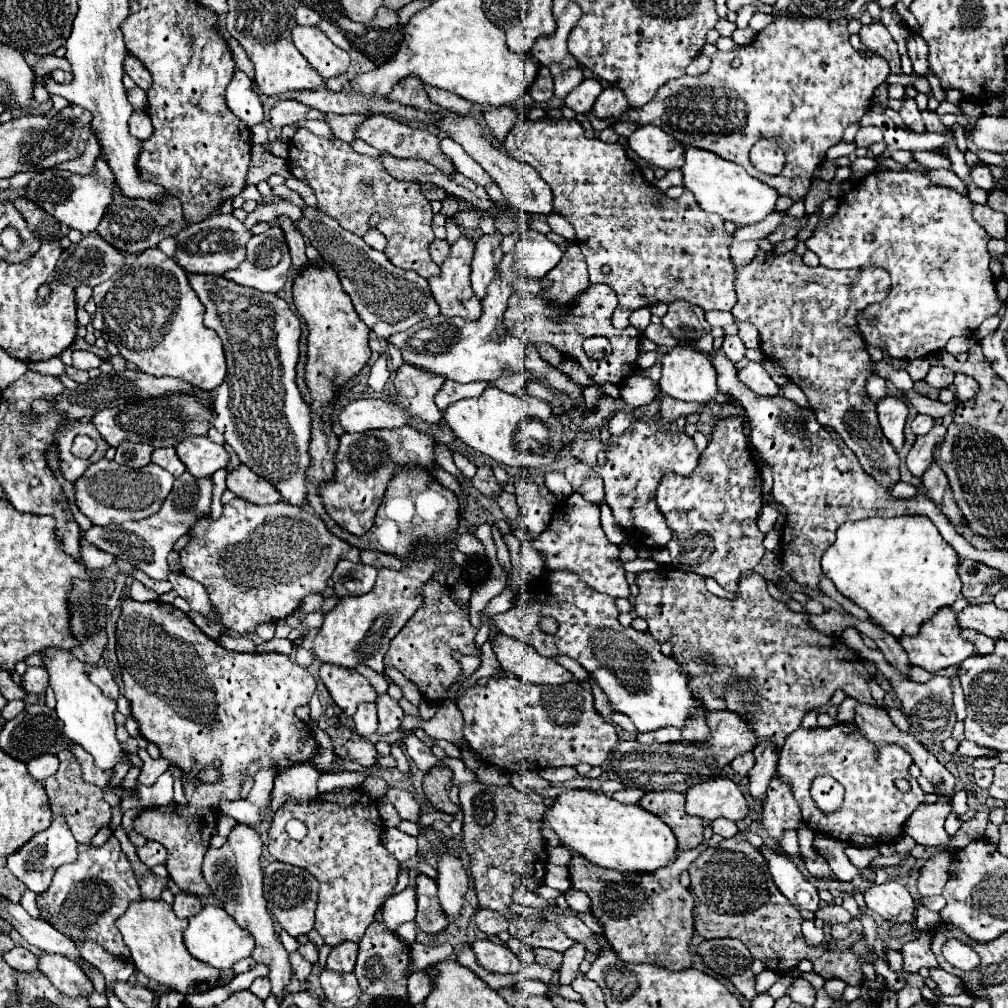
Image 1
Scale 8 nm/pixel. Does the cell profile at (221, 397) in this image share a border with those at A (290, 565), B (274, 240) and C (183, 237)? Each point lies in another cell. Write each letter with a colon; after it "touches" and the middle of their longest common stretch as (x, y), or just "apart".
A: touches (292, 504)
B: touches (248, 286)
C: touches (204, 273)

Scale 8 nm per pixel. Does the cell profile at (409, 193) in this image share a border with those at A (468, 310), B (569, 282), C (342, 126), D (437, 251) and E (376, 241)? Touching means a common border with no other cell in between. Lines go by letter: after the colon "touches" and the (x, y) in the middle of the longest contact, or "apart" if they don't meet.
A: touches (437, 275)
B: apart
C: touches (344, 141)
D: touches (431, 255)
E: touches (381, 234)

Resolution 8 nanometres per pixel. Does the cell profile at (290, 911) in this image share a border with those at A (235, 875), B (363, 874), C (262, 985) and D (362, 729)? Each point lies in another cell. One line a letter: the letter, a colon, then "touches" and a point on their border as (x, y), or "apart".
A: touches (265, 898)
B: touches (316, 881)
C: apart
D: apart

